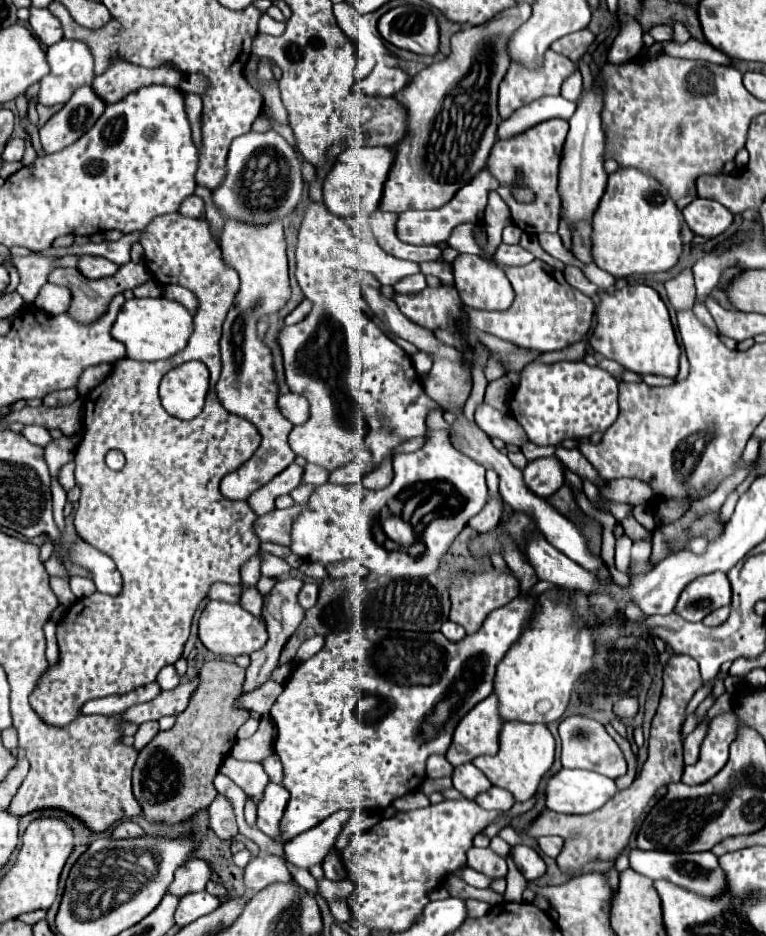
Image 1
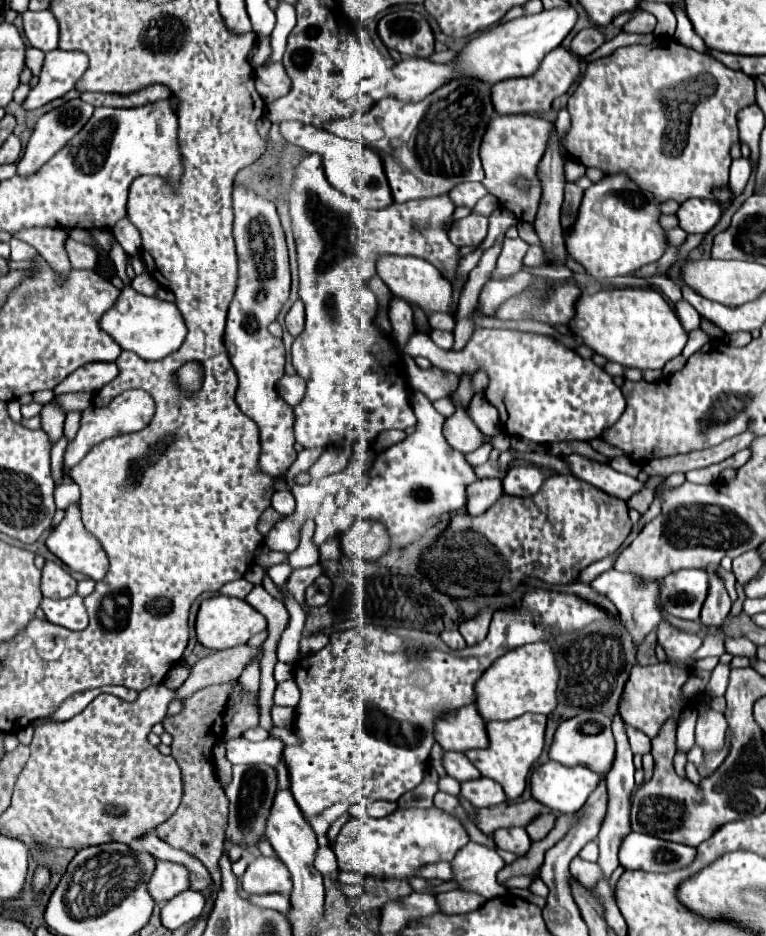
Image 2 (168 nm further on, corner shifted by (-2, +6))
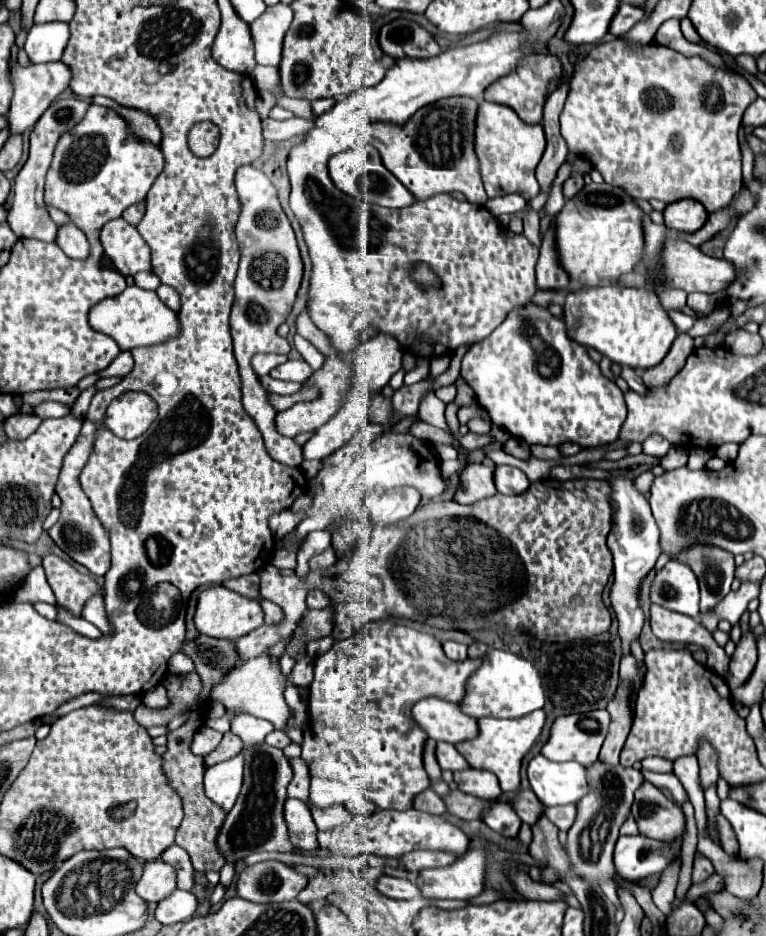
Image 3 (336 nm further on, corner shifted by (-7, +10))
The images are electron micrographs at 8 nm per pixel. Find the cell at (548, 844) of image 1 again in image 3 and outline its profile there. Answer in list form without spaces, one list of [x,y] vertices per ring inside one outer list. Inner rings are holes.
[[[520,788],[516,792],[516,796],[510,800],[510,804],[512,804],[514,812],[520,816],[520,820],[526,824],[534,824],[542,812],[542,804],[534,796],[534,792],[526,790],[526,788]]]

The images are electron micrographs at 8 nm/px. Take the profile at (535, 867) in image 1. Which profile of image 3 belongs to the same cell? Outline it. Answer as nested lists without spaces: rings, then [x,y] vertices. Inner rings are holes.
[[[508,802],[494,804],[494,808],[490,808],[490,812],[486,812],[486,816],[482,816],[482,822],[506,838],[518,836],[520,818],[516,816],[516,812],[512,810],[512,806]]]

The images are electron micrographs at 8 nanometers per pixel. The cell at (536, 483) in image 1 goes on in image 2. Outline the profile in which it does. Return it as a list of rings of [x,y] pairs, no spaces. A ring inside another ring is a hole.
[[[513,466],[503,478],[503,492],[511,496],[533,496],[547,480],[539,466]]]

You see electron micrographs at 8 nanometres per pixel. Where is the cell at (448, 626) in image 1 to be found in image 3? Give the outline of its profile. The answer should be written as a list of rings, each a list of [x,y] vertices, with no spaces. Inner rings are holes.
[[[448,640],[448,642],[442,644],[442,648],[444,648],[444,654],[446,654],[450,660],[466,660],[466,650],[468,650],[468,646]]]

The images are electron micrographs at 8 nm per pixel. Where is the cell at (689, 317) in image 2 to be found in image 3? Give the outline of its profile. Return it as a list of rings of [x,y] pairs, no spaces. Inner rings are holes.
[[[672,310],[672,312],[668,312],[668,316],[670,316],[670,320],[674,320],[674,326],[678,328],[678,332],[686,332],[694,324],[694,320],[688,314],[684,314],[684,312],[674,312]]]

